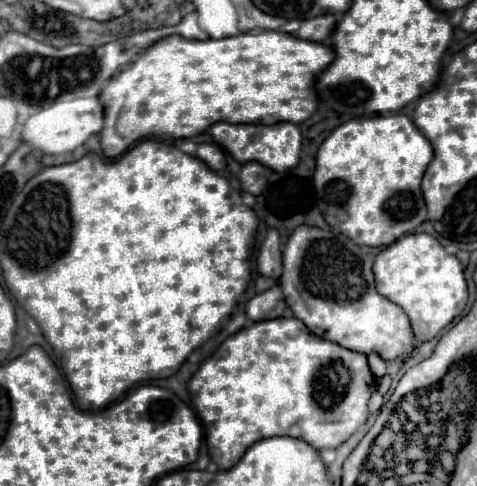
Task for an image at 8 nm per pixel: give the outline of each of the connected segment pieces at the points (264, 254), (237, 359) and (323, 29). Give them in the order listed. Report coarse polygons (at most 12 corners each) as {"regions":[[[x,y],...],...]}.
{"regions":[[[273,228],[259,248],[257,270],[281,278],[281,242]],[[299,318],[229,336],[189,380],[221,470],[251,444],[353,430],[365,354]],[[333,14],[303,20],[293,36],[325,42],[337,18]]]}

